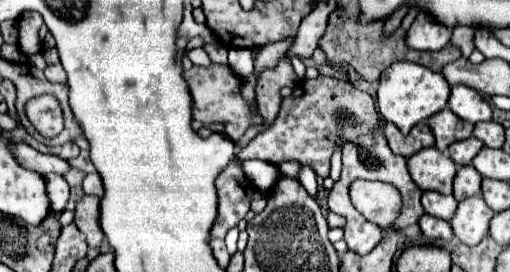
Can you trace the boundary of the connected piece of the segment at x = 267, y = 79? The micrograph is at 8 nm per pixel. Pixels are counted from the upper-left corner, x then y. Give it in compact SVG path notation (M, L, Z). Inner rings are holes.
M282 56L274 68L262 70L258 76L258 86L256 86L256 104L258 112L262 114L264 122L272 122L278 114L282 96L280 88L282 86L294 86L298 82L294 68L290 64L290 58Z

